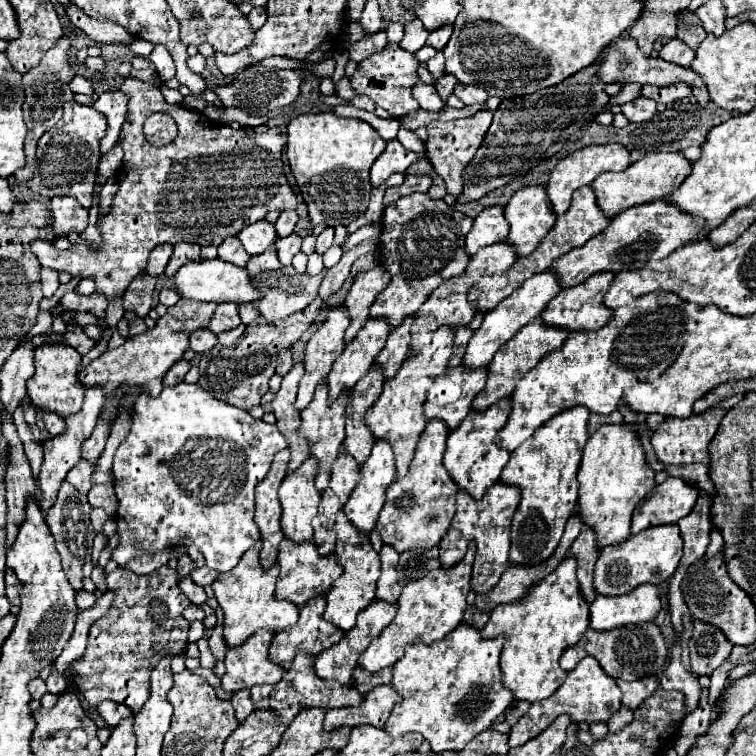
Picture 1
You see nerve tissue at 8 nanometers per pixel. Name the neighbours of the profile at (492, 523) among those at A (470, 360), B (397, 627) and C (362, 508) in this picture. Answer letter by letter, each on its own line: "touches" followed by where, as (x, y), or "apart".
A: apart
B: touches (462, 558)
C: apart

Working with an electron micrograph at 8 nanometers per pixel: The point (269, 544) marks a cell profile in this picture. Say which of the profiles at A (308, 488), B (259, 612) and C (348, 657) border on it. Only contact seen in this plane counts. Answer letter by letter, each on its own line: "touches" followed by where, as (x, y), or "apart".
A: touches (280, 505)
B: touches (260, 561)
C: apart

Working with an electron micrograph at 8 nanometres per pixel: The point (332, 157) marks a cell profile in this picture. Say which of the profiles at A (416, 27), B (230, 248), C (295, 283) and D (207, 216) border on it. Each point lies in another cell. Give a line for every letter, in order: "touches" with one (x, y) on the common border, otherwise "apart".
A: apart
B: apart
C: apart
D: touches (285, 140)

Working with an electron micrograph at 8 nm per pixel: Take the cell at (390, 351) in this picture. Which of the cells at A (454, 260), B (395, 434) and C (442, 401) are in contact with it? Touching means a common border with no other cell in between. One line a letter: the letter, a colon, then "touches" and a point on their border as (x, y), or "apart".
A: touches (402, 321)
B: touches (397, 370)
C: apart

